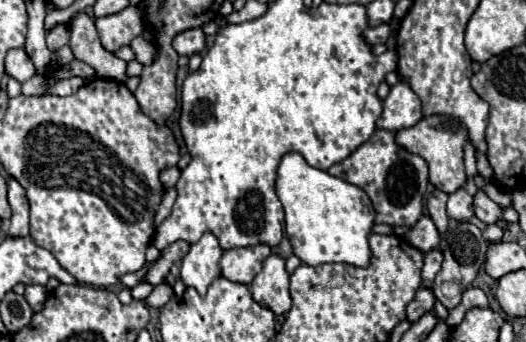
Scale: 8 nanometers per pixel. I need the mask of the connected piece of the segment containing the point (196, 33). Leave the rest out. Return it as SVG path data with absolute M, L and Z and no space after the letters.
M191 28L187 32L181 32L173 40L173 48L179 56L193 56L199 54L205 48L205 34L201 28Z

